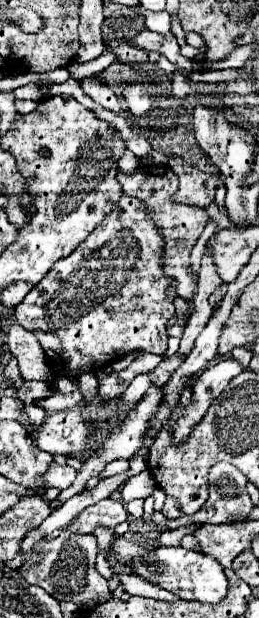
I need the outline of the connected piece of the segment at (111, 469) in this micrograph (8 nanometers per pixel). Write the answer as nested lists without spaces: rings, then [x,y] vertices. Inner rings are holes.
[[[119,459],[109,463],[100,473],[99,478],[105,479],[110,476],[122,473],[129,468],[129,463],[126,460]]]

